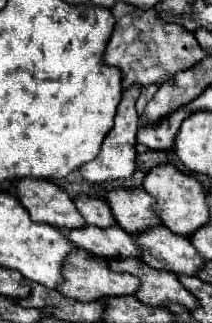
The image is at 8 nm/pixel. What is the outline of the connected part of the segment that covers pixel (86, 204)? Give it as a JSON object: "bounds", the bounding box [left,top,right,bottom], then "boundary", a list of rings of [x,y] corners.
{"bounds":[73,194,115,226],"boundary":[[[77,194],[73,198],[77,210],[81,210],[81,216],[85,218],[85,222],[89,226],[113,226],[113,224],[97,224],[97,222],[115,222],[109,206],[99,200],[99,198],[91,198],[85,194]]]}

